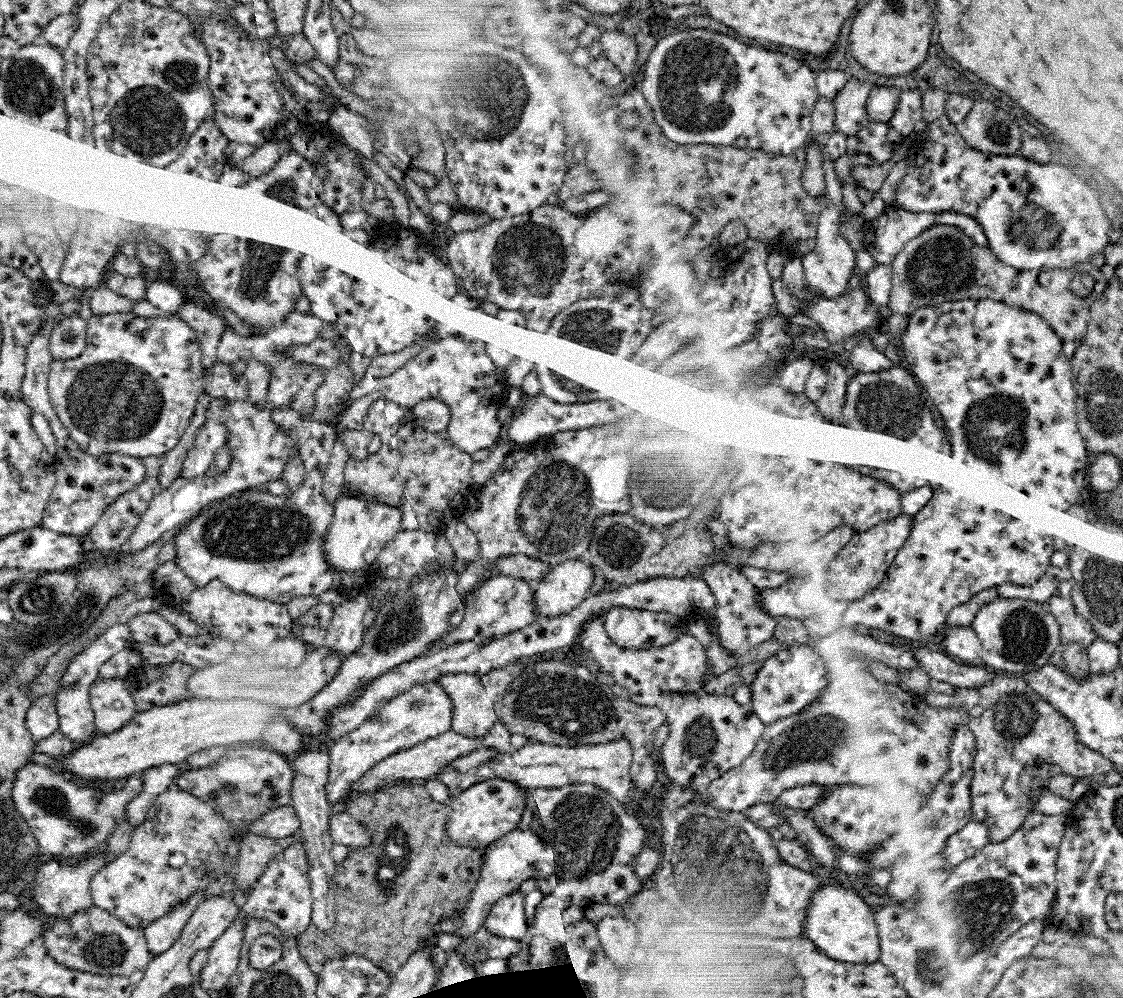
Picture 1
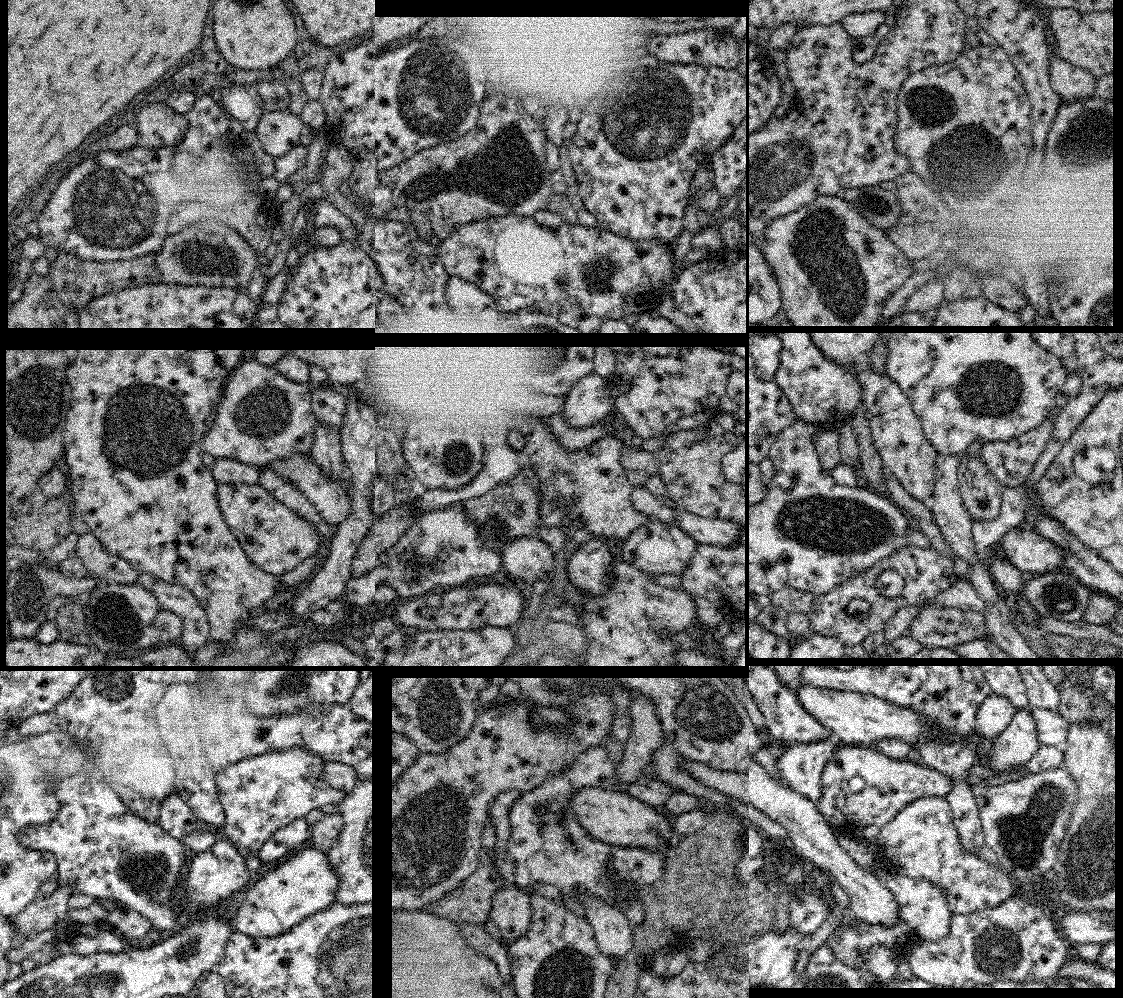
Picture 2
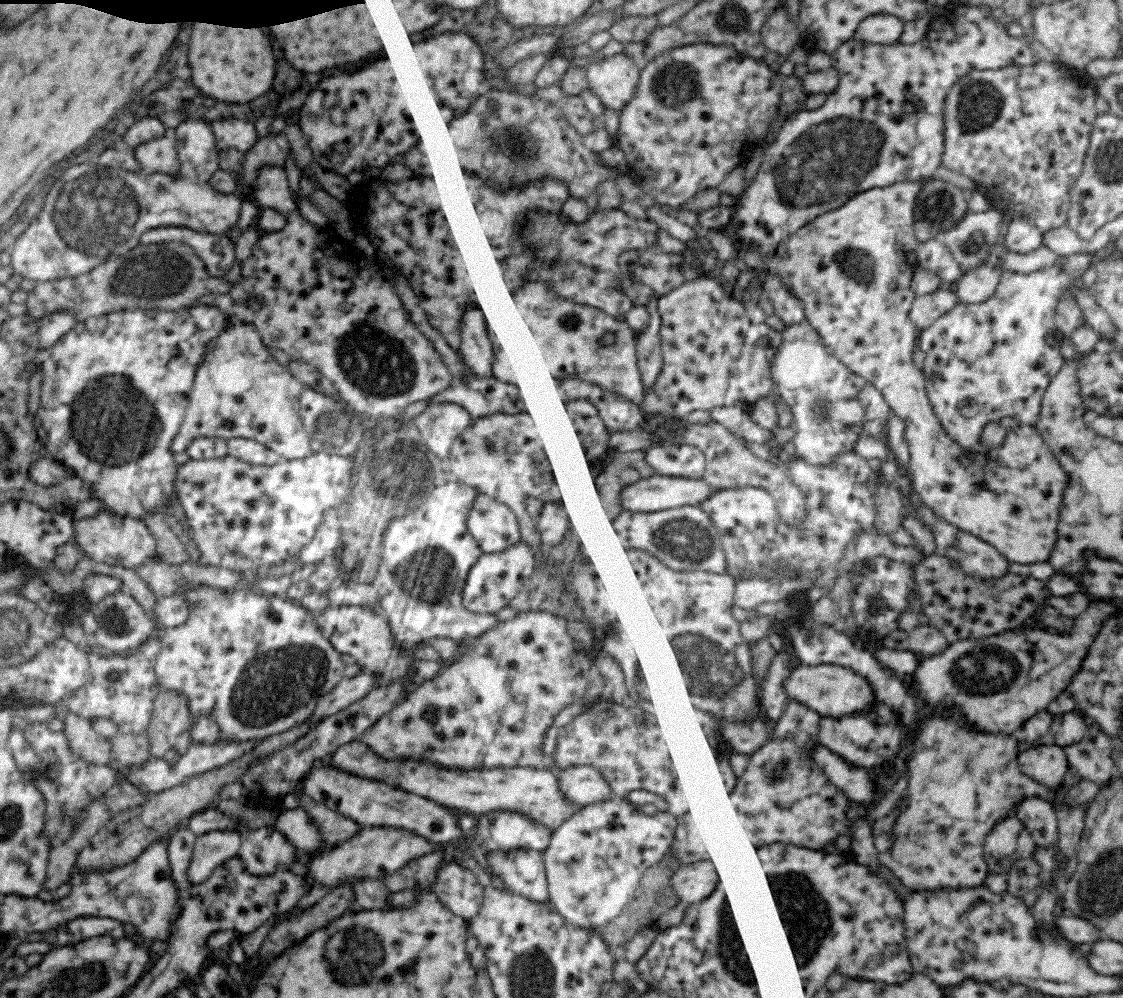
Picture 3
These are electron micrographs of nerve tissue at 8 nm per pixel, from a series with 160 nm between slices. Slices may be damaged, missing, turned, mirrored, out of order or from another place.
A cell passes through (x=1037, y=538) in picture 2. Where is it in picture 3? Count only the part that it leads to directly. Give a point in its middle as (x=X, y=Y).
(x=855, y=269)

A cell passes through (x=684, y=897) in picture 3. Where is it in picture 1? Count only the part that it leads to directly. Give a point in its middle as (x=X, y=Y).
(x=345, y=831)

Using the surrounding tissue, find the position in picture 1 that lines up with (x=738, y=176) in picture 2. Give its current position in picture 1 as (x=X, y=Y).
(x=389, y=157)

